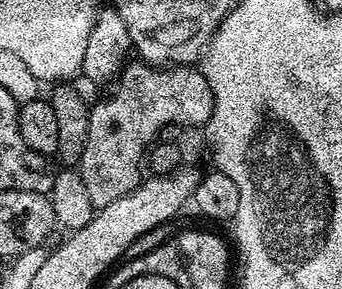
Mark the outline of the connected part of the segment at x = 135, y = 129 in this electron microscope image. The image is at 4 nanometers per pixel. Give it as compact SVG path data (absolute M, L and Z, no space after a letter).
M134 60L129 64L123 66L122 71L116 78L116 85L114 91L111 92L107 98L102 98L97 103L96 101L90 107L90 119L88 120L88 140L86 147L82 153L82 161L80 163L80 173L84 186L88 190L88 197L91 204L95 208L101 208L112 204L112 200L120 200L120 196L124 196L128 192L132 192L138 187L139 182L143 181L144 173L142 174L142 166L144 170L144 159L147 157L148 151L155 145L158 133L166 124L178 124L185 128L191 126L198 126L198 128L205 127L209 122L212 112L214 111L214 97L212 96L212 88L208 88L208 80L203 76L201 69L195 68L193 65L188 66L172 66L169 68L159 68L151 66L141 60Z

